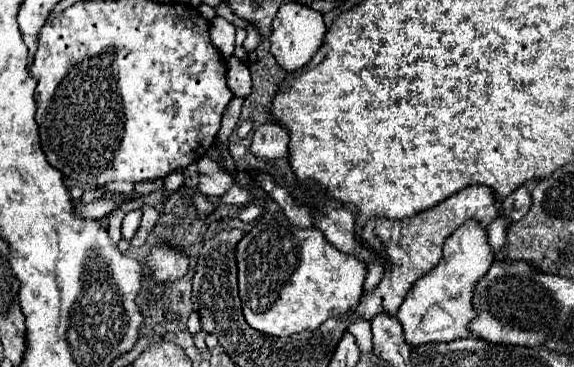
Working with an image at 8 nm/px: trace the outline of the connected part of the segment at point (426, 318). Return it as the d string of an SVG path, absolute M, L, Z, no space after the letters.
M467 222L453 236L449 236L439 264L413 284L397 312L397 318L403 324L405 342L411 346L421 346L429 342L451 342L473 336L469 328L477 316L473 310L473 290L491 264L493 254L487 244L487 232L479 228L477 222Z

